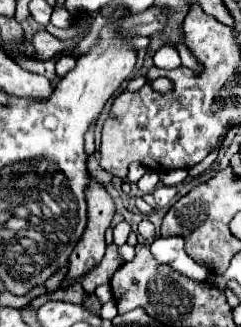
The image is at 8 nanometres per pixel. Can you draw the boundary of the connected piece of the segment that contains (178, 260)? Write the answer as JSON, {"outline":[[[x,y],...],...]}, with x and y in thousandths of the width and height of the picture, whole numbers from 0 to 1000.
{"outline":[[[651,725],[627,749],[627,780],[660,792],[660,804],[685,804],[701,817],[726,817],[751,841],[776,841],[809,859],[851,859],[867,847],[867,829],[851,829],[834,810],[817,810],[759,761],[751,725]]]}

